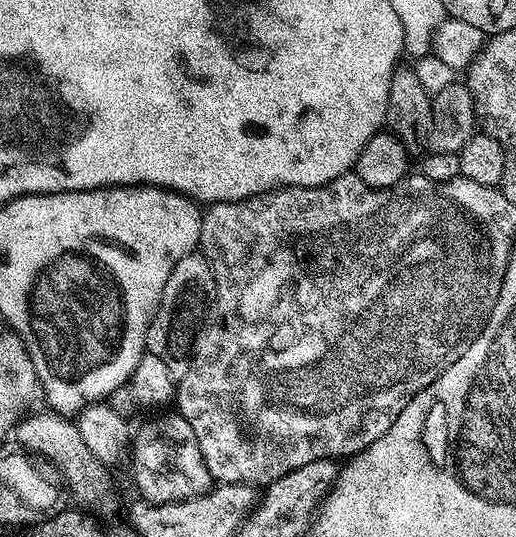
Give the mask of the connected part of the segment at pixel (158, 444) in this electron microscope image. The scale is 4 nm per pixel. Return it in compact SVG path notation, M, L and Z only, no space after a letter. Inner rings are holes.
M176 411L154 417L136 429L130 455L134 457L134 481L143 501L156 505L180 503L205 495L213 488L214 480L200 454L196 435Z

